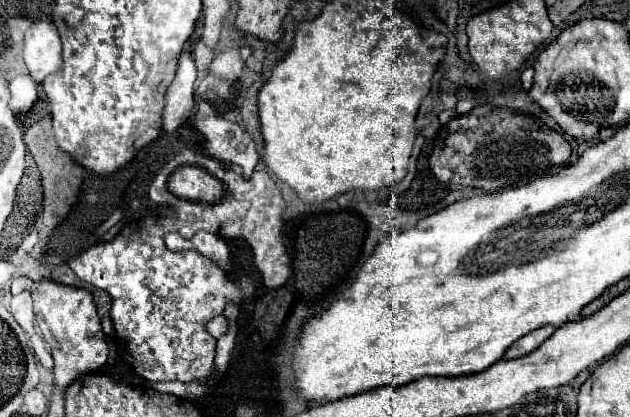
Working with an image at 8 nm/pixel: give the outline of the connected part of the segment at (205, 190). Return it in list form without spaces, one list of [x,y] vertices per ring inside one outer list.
[[[188,164],[176,168],[176,172],[168,178],[168,190],[180,198],[208,204],[216,204],[226,192],[222,180],[216,180],[216,176],[208,174],[200,166]]]

